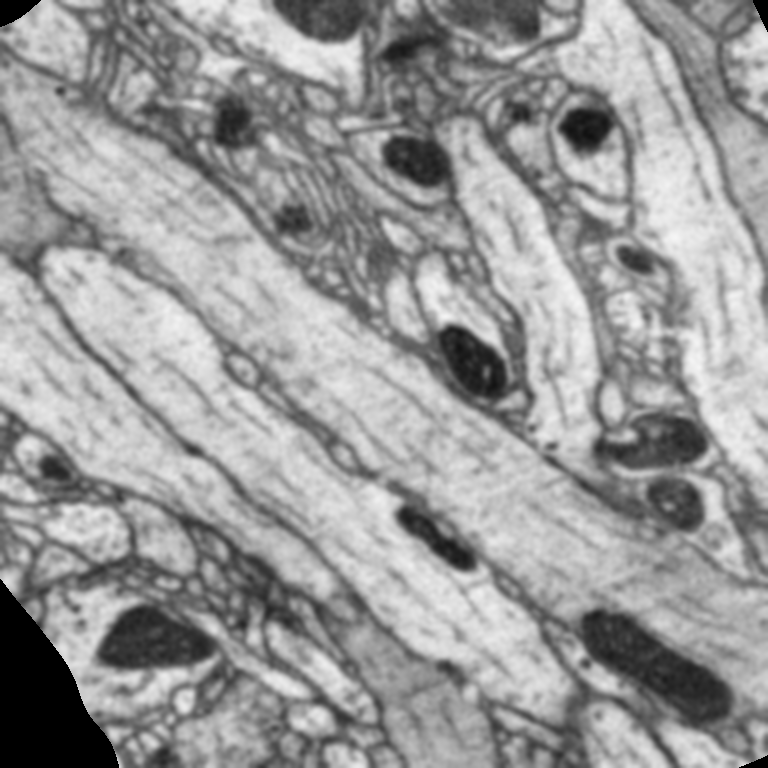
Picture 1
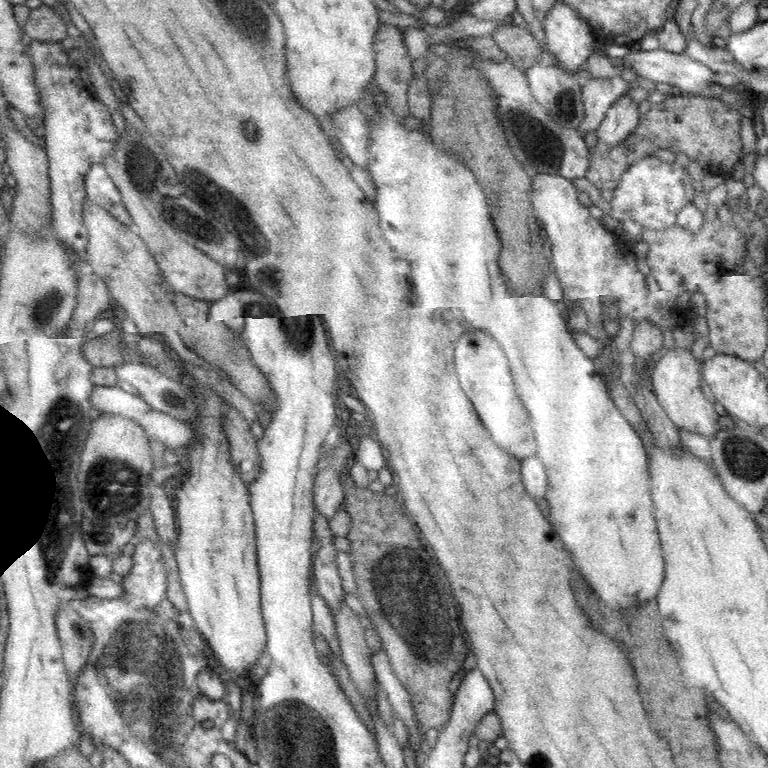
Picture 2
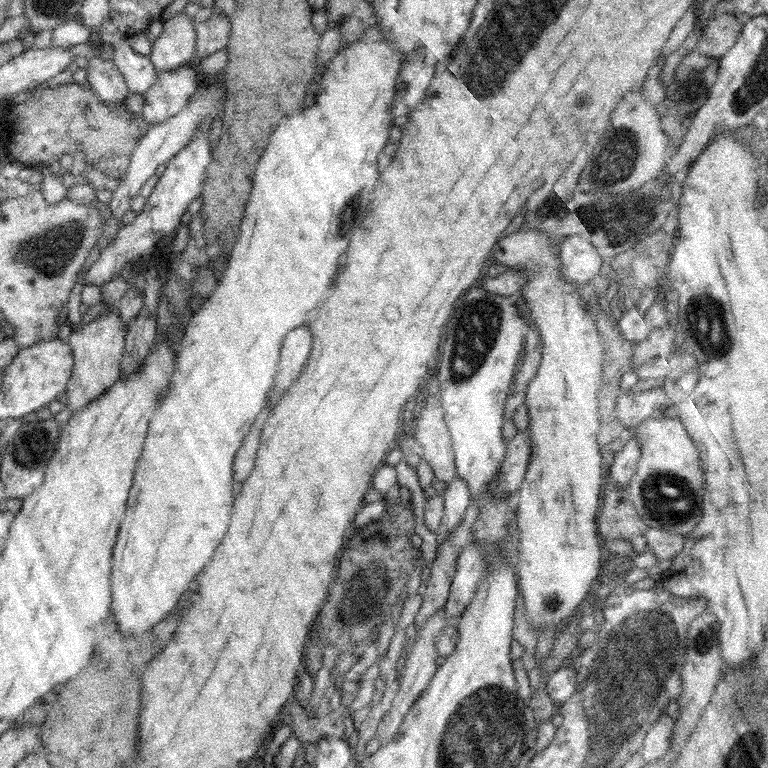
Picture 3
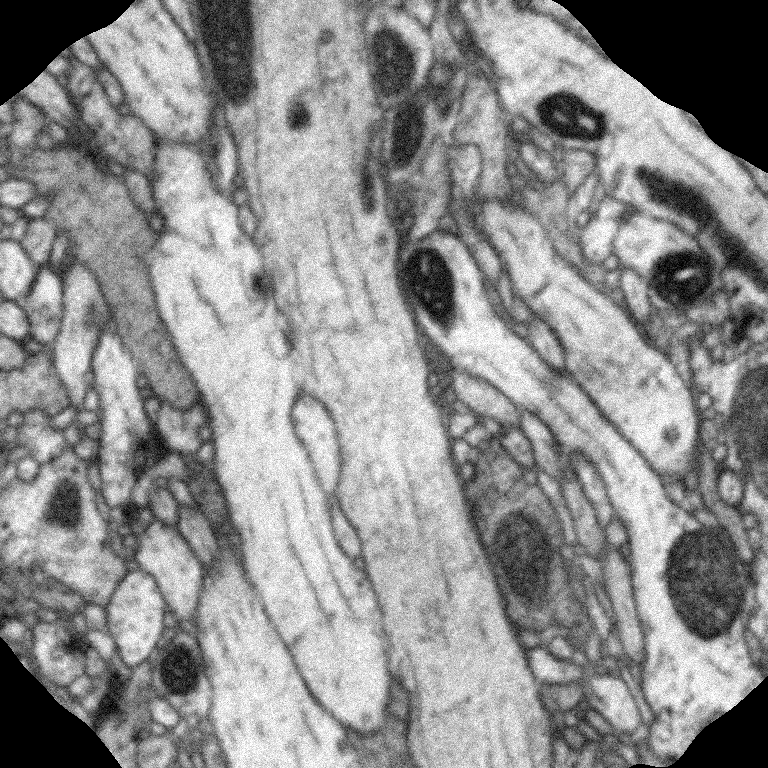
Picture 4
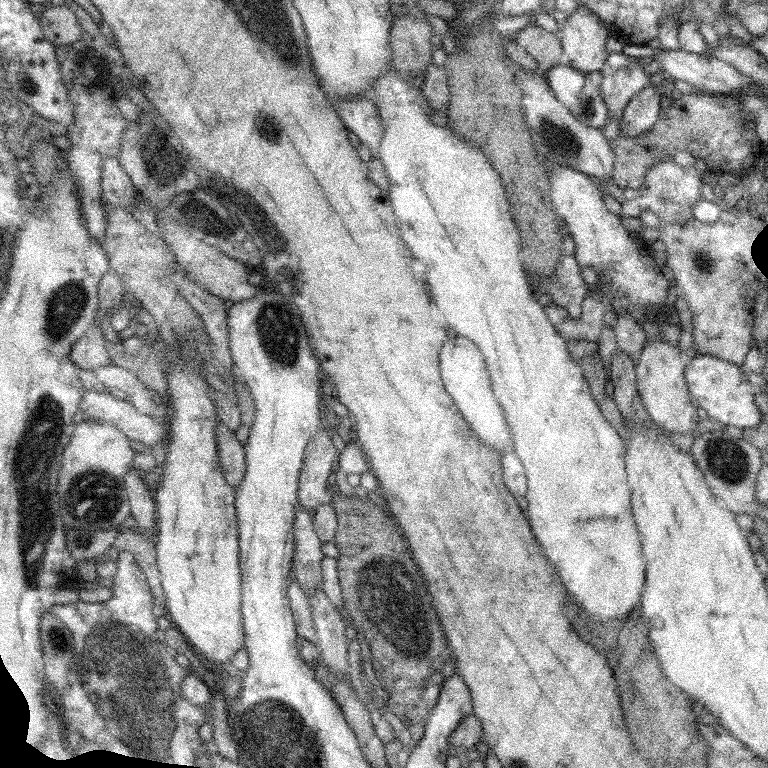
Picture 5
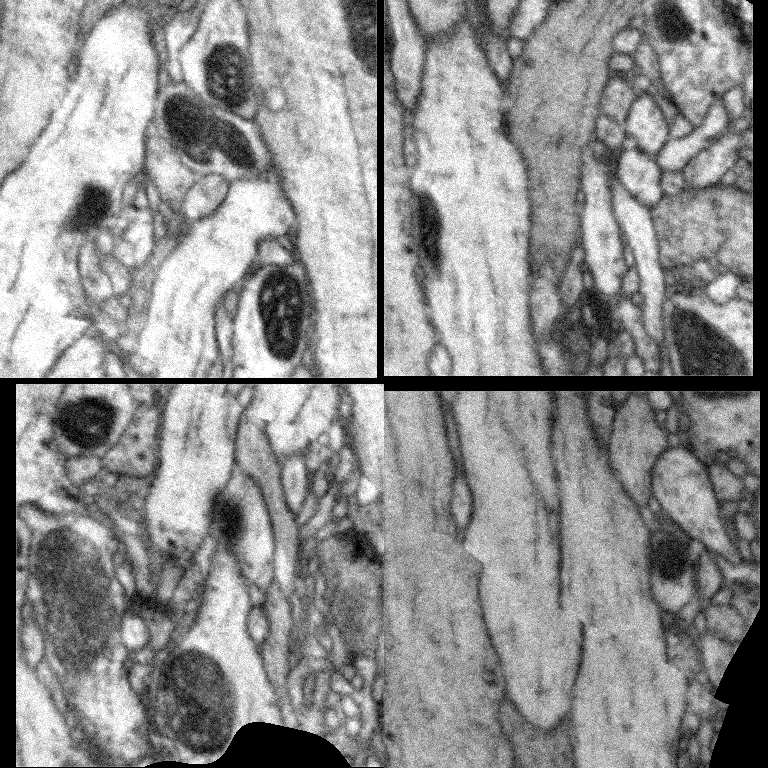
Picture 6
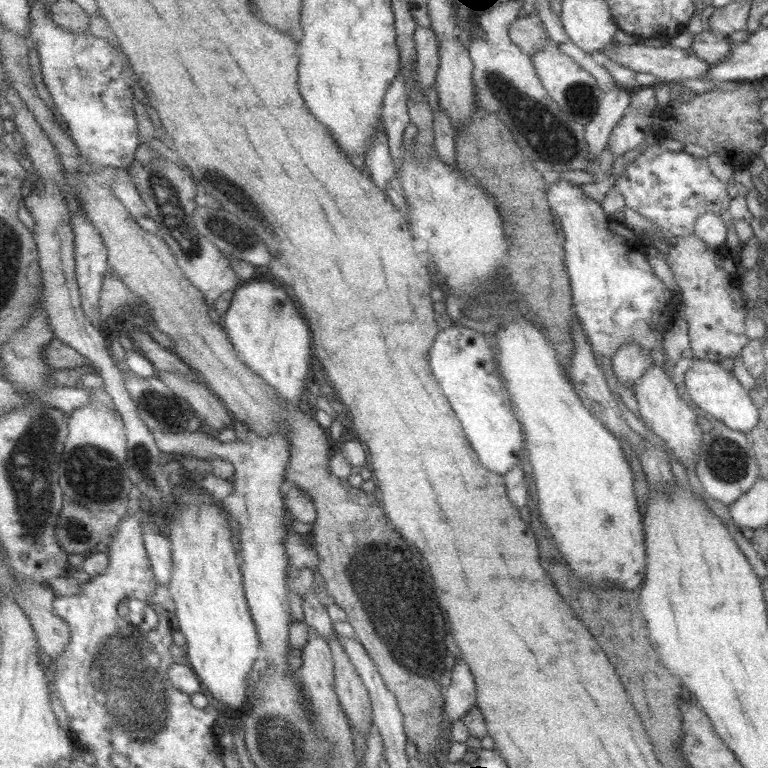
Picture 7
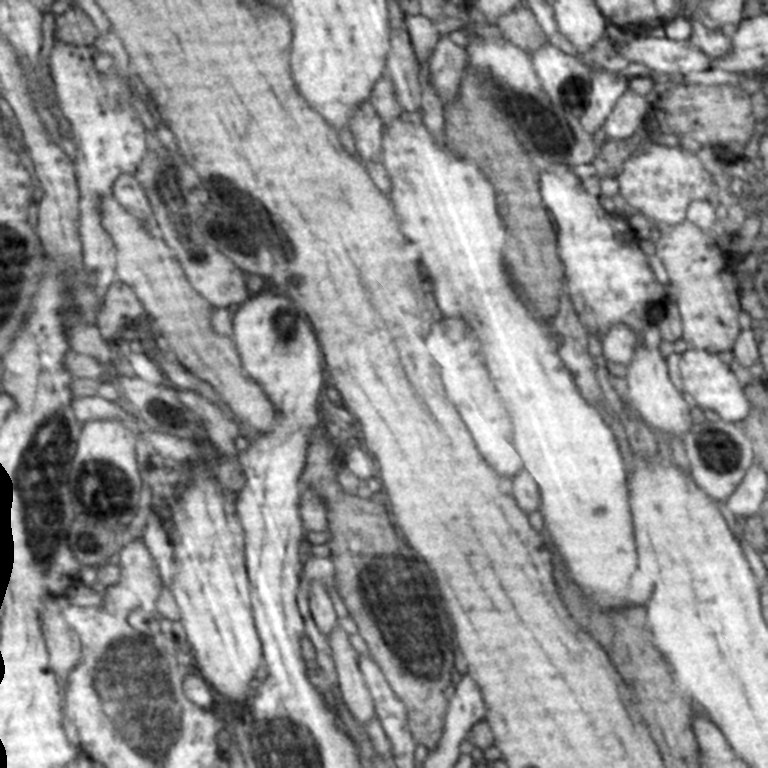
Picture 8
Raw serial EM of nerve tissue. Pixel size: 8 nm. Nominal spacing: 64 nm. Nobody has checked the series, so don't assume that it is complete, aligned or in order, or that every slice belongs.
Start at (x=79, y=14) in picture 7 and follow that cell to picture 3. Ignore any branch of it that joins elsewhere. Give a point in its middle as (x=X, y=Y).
(x=718, y=34)

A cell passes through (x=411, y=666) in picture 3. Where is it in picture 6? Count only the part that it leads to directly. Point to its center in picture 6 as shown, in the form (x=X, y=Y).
(x=276, y=653)

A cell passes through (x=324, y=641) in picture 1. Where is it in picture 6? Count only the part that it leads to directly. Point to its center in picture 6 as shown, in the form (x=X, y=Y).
(x=571, y=287)

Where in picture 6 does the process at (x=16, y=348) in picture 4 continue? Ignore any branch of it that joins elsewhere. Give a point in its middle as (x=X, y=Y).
(x=707, y=167)

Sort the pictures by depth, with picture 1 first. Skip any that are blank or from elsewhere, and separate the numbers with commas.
1, 6, 3, 4, 5, 2, 8, 7

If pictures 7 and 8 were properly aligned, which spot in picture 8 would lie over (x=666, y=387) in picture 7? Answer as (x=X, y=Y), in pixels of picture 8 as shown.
(x=657, y=378)

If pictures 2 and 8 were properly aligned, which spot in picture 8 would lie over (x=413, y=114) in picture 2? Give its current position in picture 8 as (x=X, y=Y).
(x=422, y=103)

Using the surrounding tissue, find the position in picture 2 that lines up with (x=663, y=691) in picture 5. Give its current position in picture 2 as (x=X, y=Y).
(x=681, y=689)

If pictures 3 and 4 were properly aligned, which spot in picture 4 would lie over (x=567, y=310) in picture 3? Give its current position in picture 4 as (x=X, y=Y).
(x=485, y=209)

